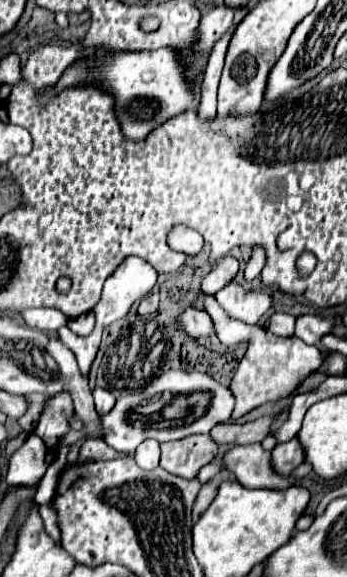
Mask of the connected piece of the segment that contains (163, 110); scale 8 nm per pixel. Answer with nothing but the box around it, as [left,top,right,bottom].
[39,49,199,139]

